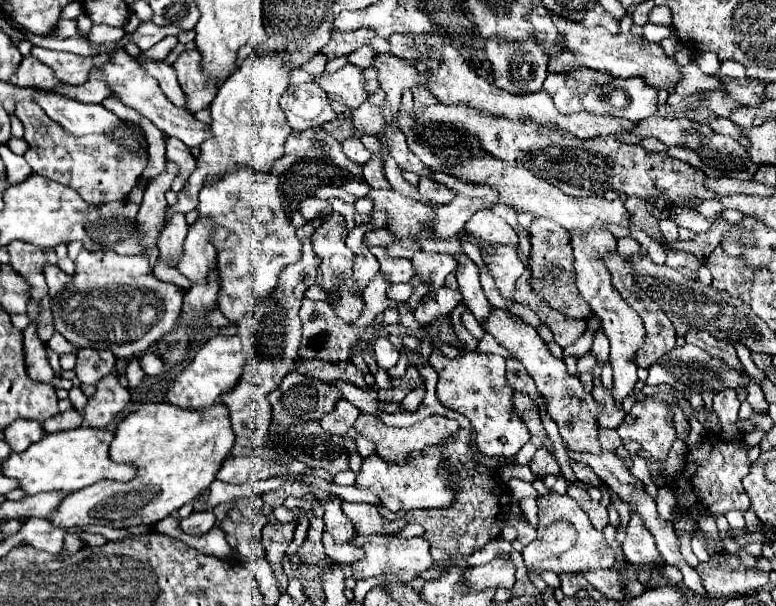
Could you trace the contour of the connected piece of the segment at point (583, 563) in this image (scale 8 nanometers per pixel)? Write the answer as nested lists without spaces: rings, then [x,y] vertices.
[[[549,491],[545,497],[537,497],[539,507],[539,529],[537,539],[523,547],[525,565],[533,573],[541,573],[543,569],[551,569],[555,573],[561,571],[593,571],[593,569],[619,569],[615,561],[615,551],[605,545],[603,533],[597,531],[585,511],[573,501],[569,495],[559,495]]]

